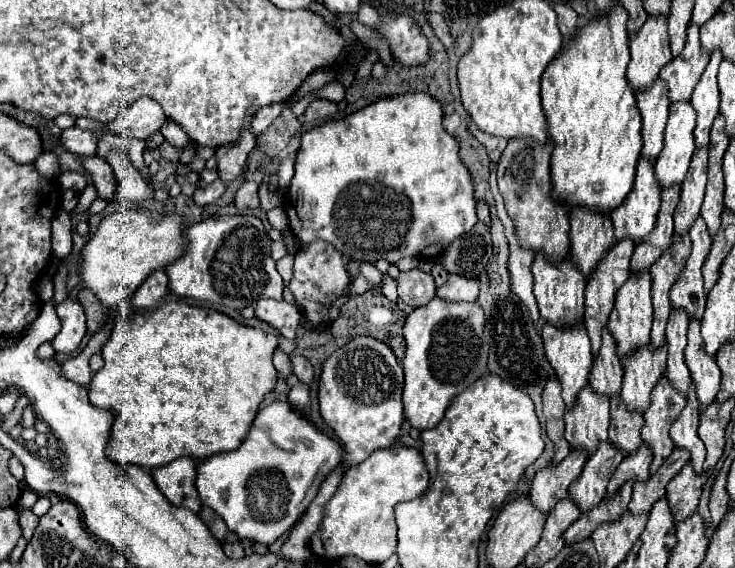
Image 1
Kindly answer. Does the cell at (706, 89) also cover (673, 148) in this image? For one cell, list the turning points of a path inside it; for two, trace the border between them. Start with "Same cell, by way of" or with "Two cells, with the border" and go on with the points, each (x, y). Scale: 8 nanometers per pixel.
Two cells, with the border (690, 102), (692, 104), (692, 107), (694, 108), (695, 116), (697, 116), (694, 129), (695, 152)

